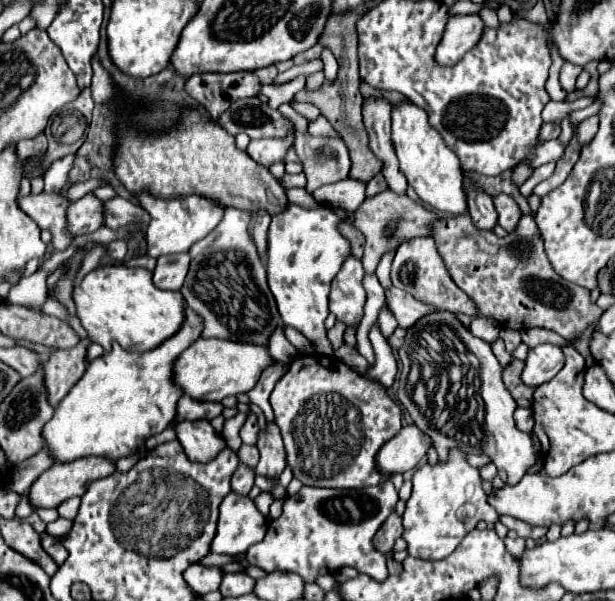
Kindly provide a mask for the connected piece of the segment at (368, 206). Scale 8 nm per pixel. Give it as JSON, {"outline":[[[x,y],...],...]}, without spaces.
{"outline":[[[385,189],[381,193],[373,195],[373,197],[367,197],[359,205],[359,209],[355,211],[355,223],[353,225],[365,235],[365,253],[363,253],[361,261],[363,261],[365,271],[369,271],[369,273],[373,273],[377,269],[377,263],[379,263],[381,255],[397,245],[397,237],[393,237],[393,239],[385,237],[385,229],[393,219],[401,219],[401,223],[399,223],[399,243],[401,243],[401,241],[407,241],[407,239],[413,239],[413,237],[429,235],[429,225],[437,217],[431,211],[417,205],[415,201],[411,201],[407,195],[397,195],[391,189]]]}

